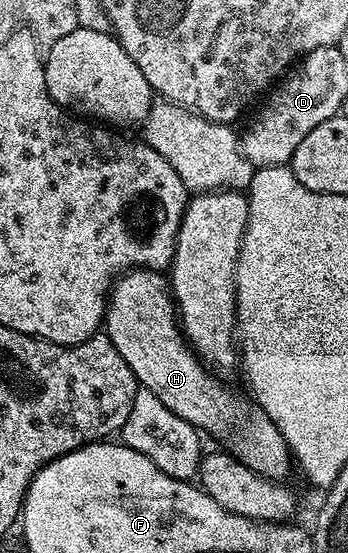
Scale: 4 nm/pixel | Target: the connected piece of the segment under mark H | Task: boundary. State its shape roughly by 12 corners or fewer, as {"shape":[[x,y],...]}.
{"shape":[[168,277],[111,285],[105,335],[177,418],[288,479],[280,425],[187,343]]}

